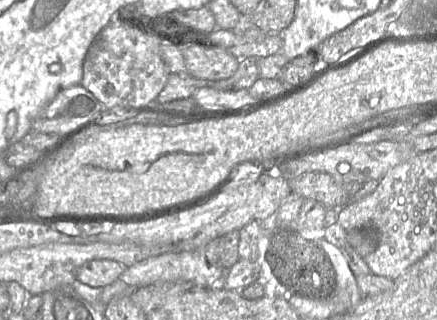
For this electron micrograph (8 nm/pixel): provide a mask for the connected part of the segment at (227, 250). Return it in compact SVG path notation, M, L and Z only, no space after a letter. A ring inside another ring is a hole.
M232 231L211 240L203 254L210 264L228 270L240 259L238 247L239 231Z

